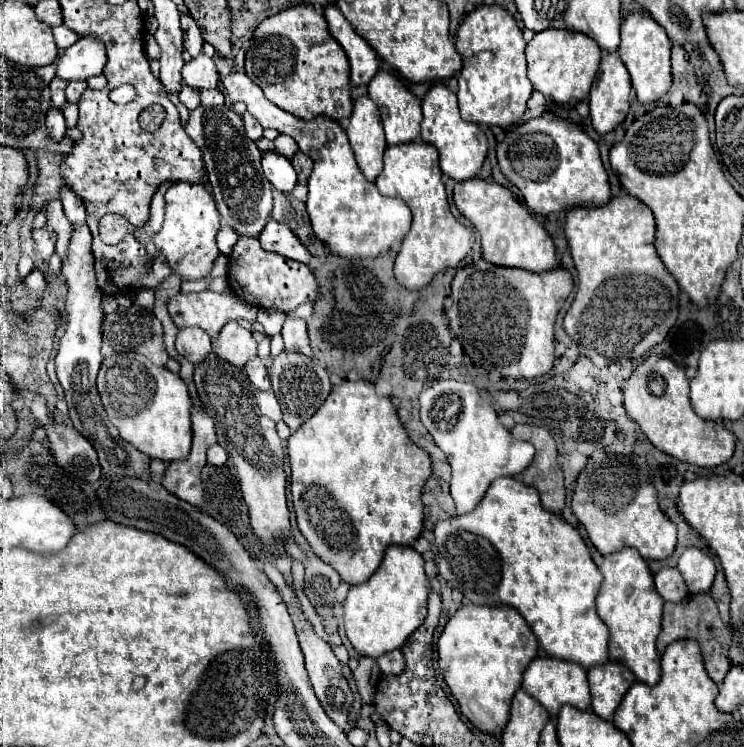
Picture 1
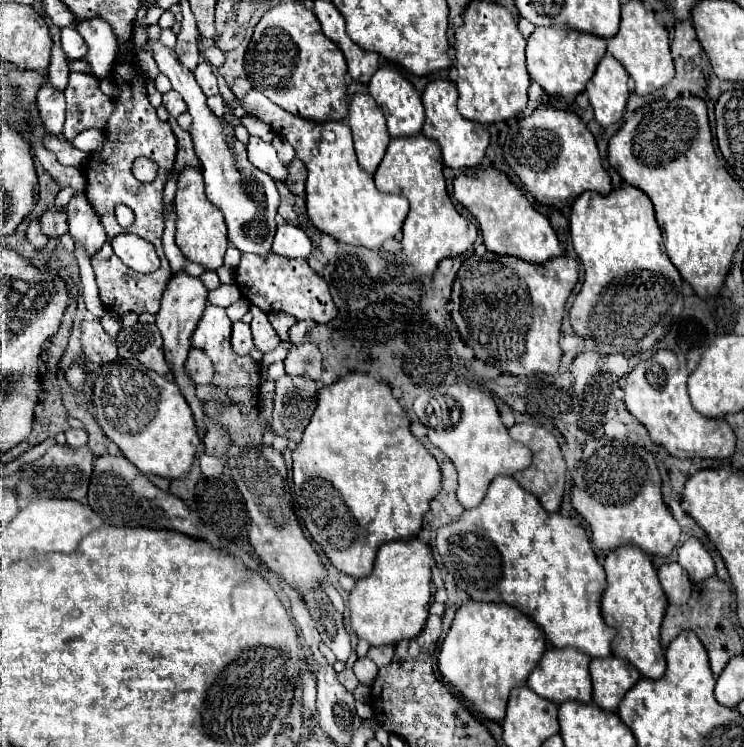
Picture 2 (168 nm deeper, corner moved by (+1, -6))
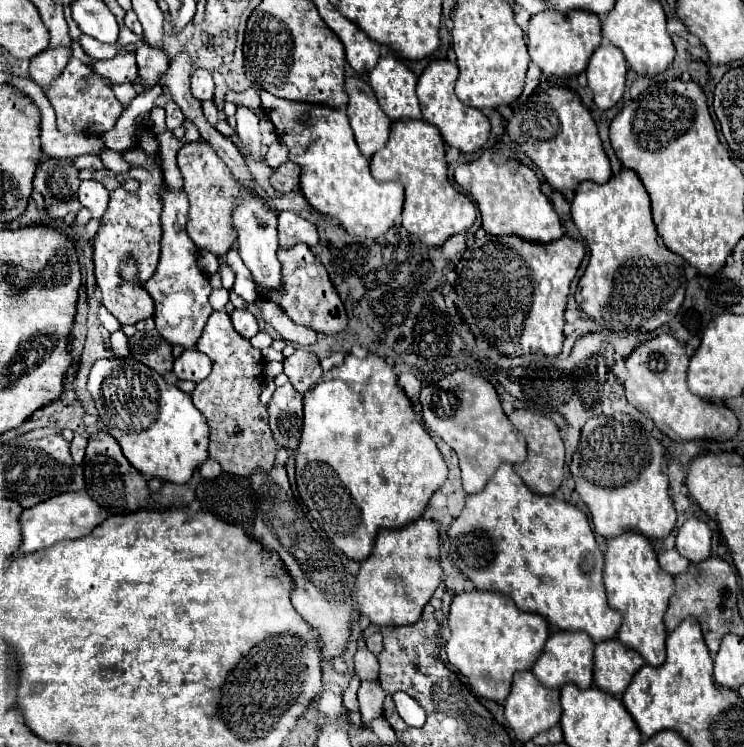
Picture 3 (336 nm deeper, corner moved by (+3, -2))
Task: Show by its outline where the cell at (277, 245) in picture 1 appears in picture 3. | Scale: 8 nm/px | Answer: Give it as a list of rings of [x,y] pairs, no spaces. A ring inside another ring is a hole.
[[[285,211],[279,213],[279,247],[289,249],[297,243],[307,243],[309,247],[317,245],[317,229],[313,223],[305,221],[303,217]]]

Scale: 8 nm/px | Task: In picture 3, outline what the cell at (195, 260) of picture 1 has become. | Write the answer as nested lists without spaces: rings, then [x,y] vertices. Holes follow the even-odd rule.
[[[205,141],[185,143],[177,153],[177,163],[185,179],[183,191],[189,199],[187,233],[199,249],[223,257],[235,241],[235,229],[231,229],[231,209],[235,205],[235,197],[239,197],[237,181],[219,155],[209,145],[205,145]]]

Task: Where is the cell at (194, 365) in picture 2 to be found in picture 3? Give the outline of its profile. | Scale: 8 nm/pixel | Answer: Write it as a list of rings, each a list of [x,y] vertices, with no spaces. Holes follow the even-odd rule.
[[[185,349],[175,361],[173,373],[177,375],[177,379],[189,379],[199,383],[211,373],[211,359],[207,359],[205,353],[197,349]]]

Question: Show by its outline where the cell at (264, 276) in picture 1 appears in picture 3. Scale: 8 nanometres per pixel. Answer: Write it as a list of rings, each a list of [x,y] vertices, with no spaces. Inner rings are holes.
[[[295,245],[291,249],[277,251],[281,261],[281,277],[283,285],[277,291],[269,291],[267,299],[277,303],[295,323],[307,325],[317,333],[341,333],[347,327],[347,315],[335,287],[329,281],[327,269],[315,259],[307,245]]]

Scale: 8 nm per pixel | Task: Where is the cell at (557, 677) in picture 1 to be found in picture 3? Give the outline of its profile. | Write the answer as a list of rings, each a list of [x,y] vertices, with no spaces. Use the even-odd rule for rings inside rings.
[[[557,631],[547,639],[547,645],[539,659],[533,665],[533,675],[541,685],[551,689],[561,689],[567,683],[577,685],[579,689],[587,689],[593,685],[593,647],[595,643],[585,633],[567,633]]]

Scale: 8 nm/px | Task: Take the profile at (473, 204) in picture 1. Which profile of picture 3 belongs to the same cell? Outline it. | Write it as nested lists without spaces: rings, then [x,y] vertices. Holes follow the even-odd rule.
[[[493,147],[473,163],[455,169],[455,183],[467,191],[479,205],[483,229],[489,235],[515,235],[533,243],[553,243],[565,235],[551,201],[541,193],[533,169],[521,165],[505,147]]]

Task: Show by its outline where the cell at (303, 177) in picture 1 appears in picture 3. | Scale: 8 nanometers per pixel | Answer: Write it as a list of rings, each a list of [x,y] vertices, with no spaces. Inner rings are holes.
[[[287,161],[283,163],[281,167],[277,167],[271,175],[271,185],[281,191],[281,193],[287,193],[287,191],[293,191],[297,185],[299,185],[299,175],[301,175],[301,169],[297,163],[293,161]]]

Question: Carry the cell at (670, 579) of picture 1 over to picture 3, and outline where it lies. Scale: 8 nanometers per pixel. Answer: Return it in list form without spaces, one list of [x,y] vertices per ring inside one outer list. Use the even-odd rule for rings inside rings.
[[[671,549],[671,551],[663,551],[663,553],[659,555],[659,565],[661,565],[661,569],[667,571],[669,575],[677,577],[677,575],[681,575],[681,573],[687,571],[689,561],[687,561],[685,557],[681,557],[675,549]]]

